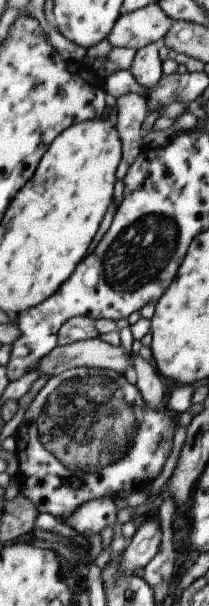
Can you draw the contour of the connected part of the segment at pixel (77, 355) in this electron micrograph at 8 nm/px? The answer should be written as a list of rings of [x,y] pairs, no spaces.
[[[96,337],[94,339],[76,341],[65,345],[54,345],[54,348],[50,350],[48,354],[44,353],[44,356],[41,356],[38,359],[35,368],[32,370],[35,370],[39,376],[48,377],[60,374],[62,371],[74,367],[115,370],[116,372],[123,374],[123,371],[126,370],[126,366],[128,366],[128,364],[132,365],[131,356],[131,353],[125,354],[120,345],[113,347]]]

